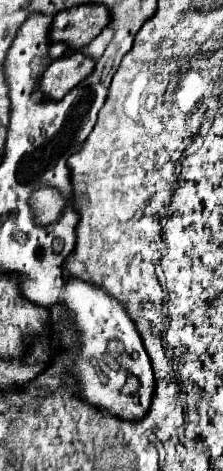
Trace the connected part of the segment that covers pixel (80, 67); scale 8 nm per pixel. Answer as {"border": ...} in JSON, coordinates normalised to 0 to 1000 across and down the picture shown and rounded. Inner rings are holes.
{"border":[[[359,110],[260,123],[179,161],[179,195],[197,200],[197,208],[278,212],[296,195],[314,195],[359,170],[377,170],[413,153],[413,144],[422,127]]]}

